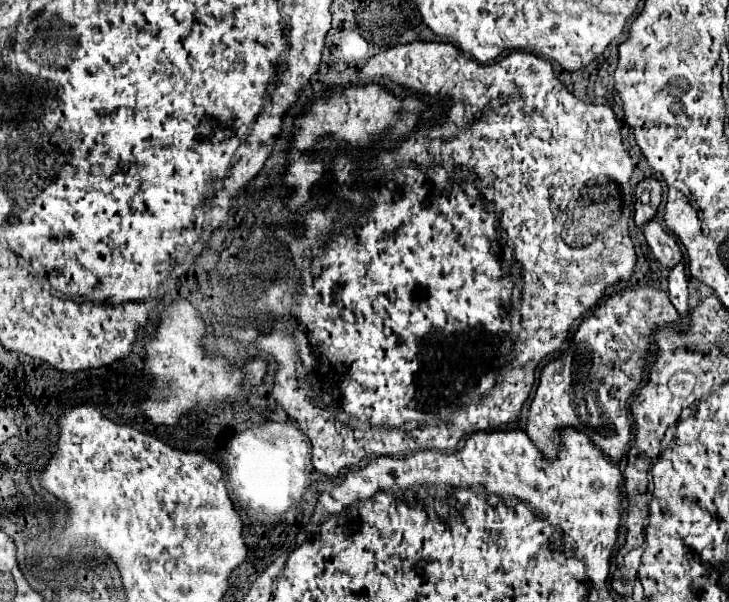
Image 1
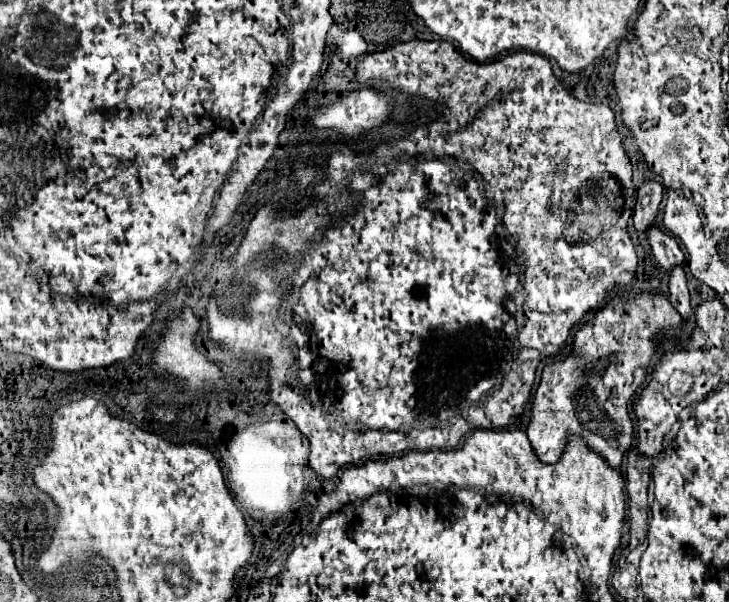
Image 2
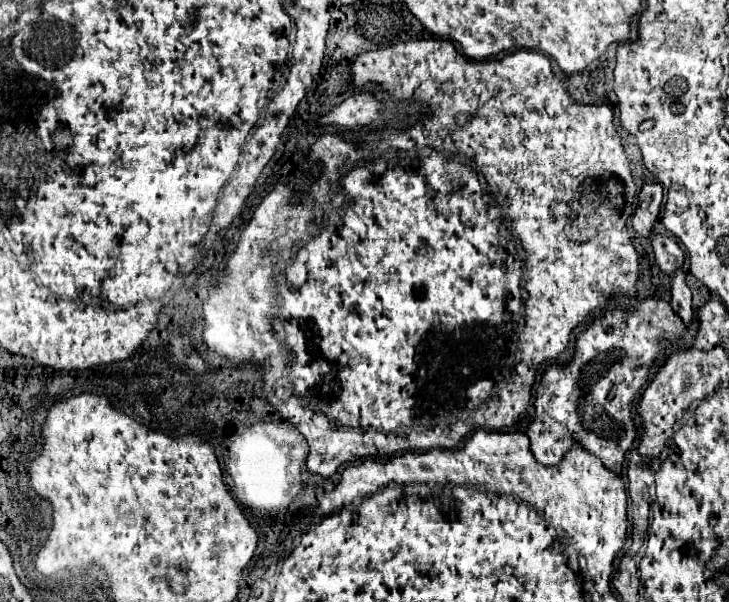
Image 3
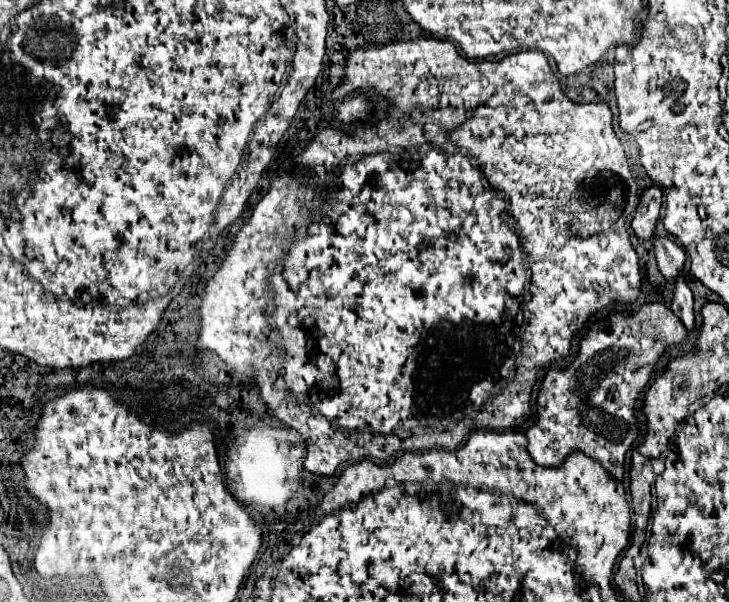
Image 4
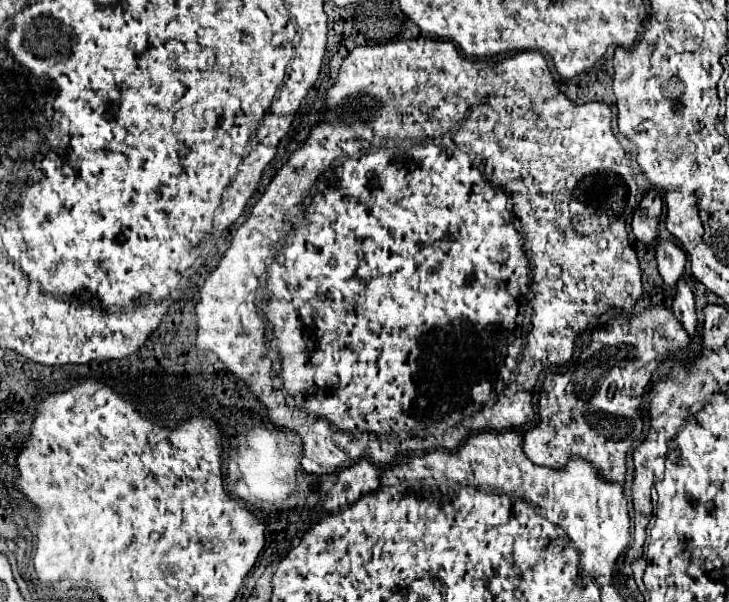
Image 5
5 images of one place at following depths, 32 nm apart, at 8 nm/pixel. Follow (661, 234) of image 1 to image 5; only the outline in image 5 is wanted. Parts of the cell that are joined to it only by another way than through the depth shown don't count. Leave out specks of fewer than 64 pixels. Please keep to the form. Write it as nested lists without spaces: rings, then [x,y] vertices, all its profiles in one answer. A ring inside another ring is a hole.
[[[658,240],[656,260],[658,260],[658,270],[664,282],[670,286],[676,286],[676,282],[684,274],[684,264],[686,264],[686,254],[682,252],[682,248],[678,248],[670,240]]]

